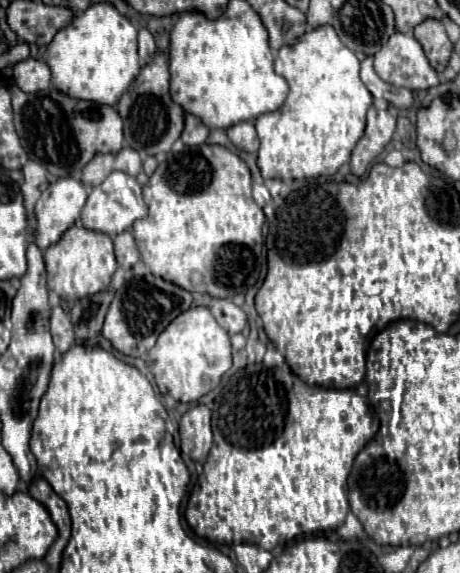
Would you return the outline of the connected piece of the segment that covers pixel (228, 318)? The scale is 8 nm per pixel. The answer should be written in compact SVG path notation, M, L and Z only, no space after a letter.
M215 299L211 305L211 313L215 315L217 323L229 333L241 333L241 329L247 323L247 315L243 313L241 307L237 307L231 299Z

